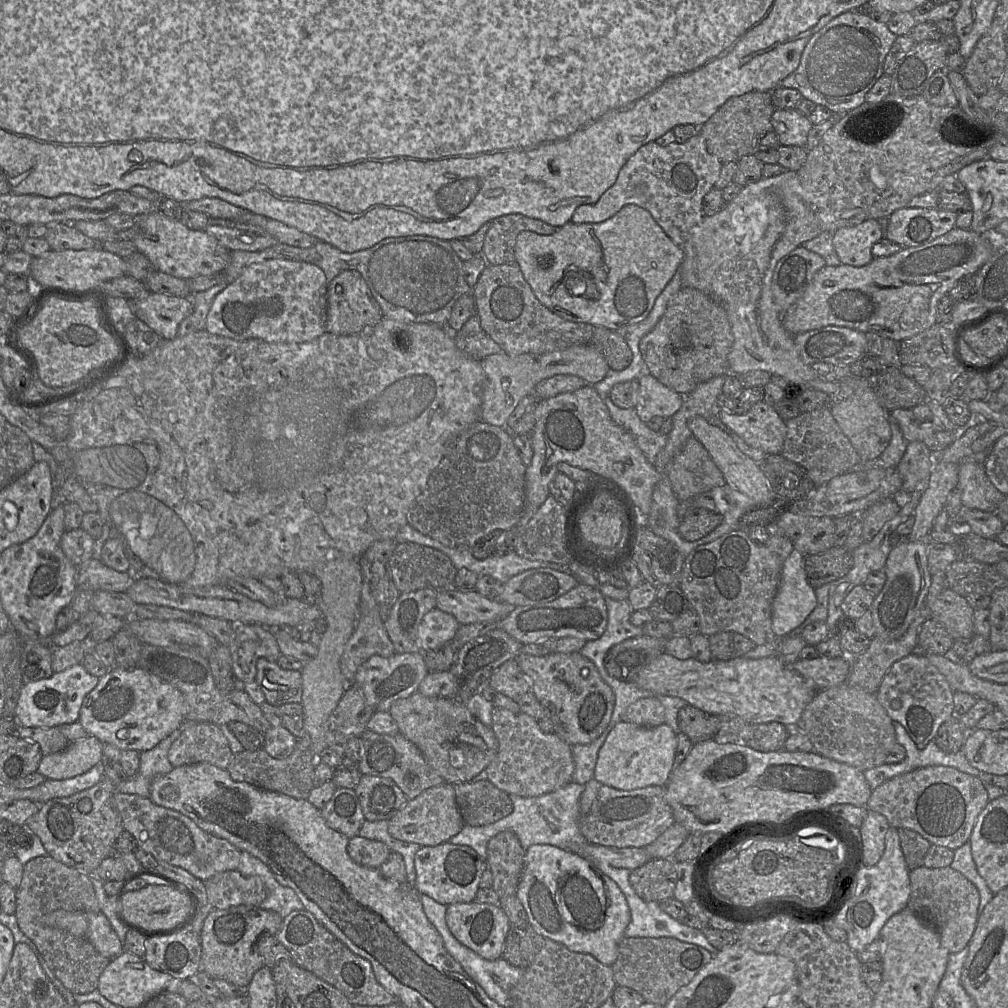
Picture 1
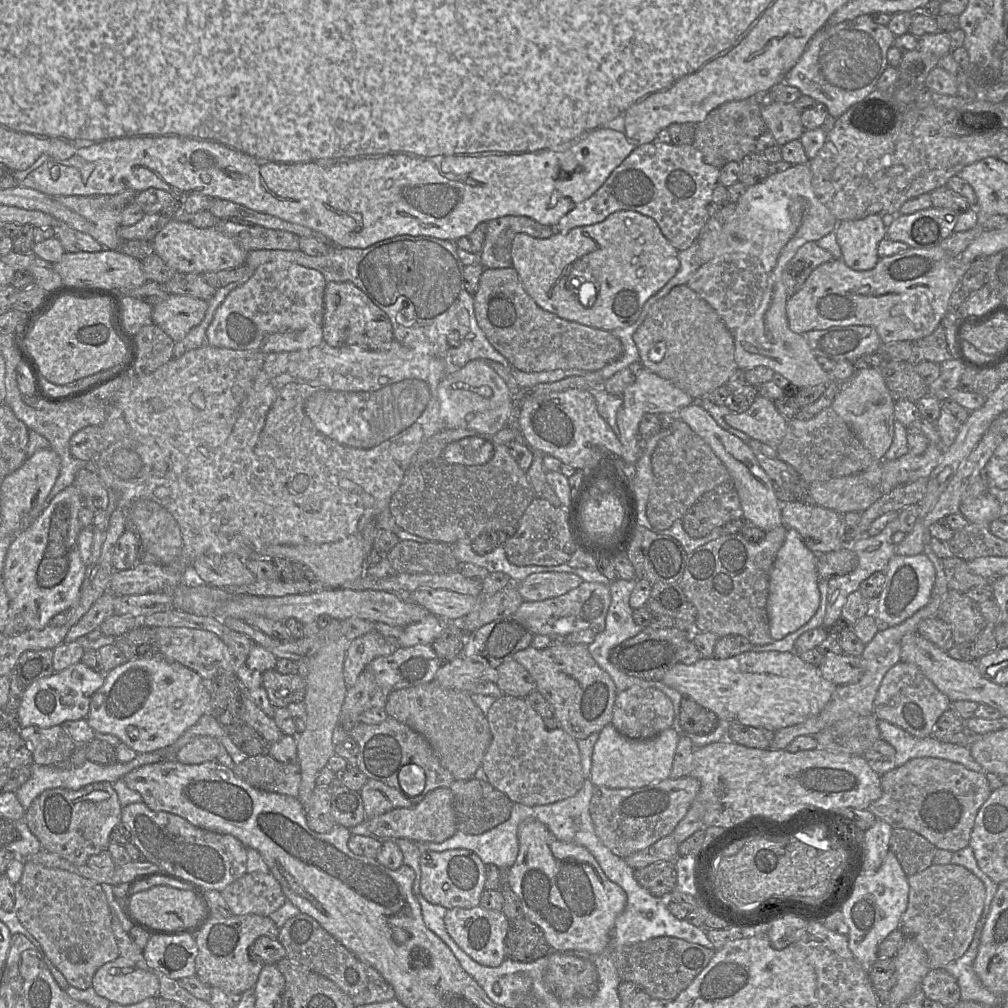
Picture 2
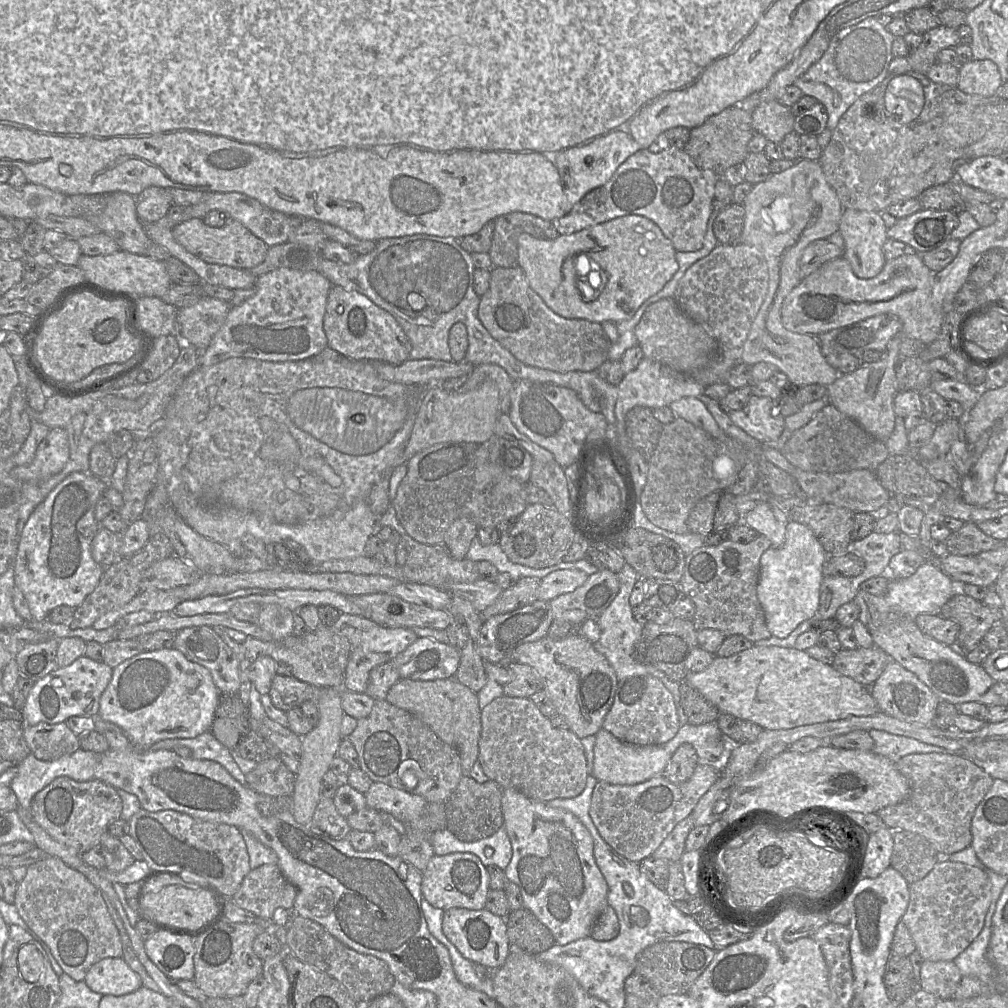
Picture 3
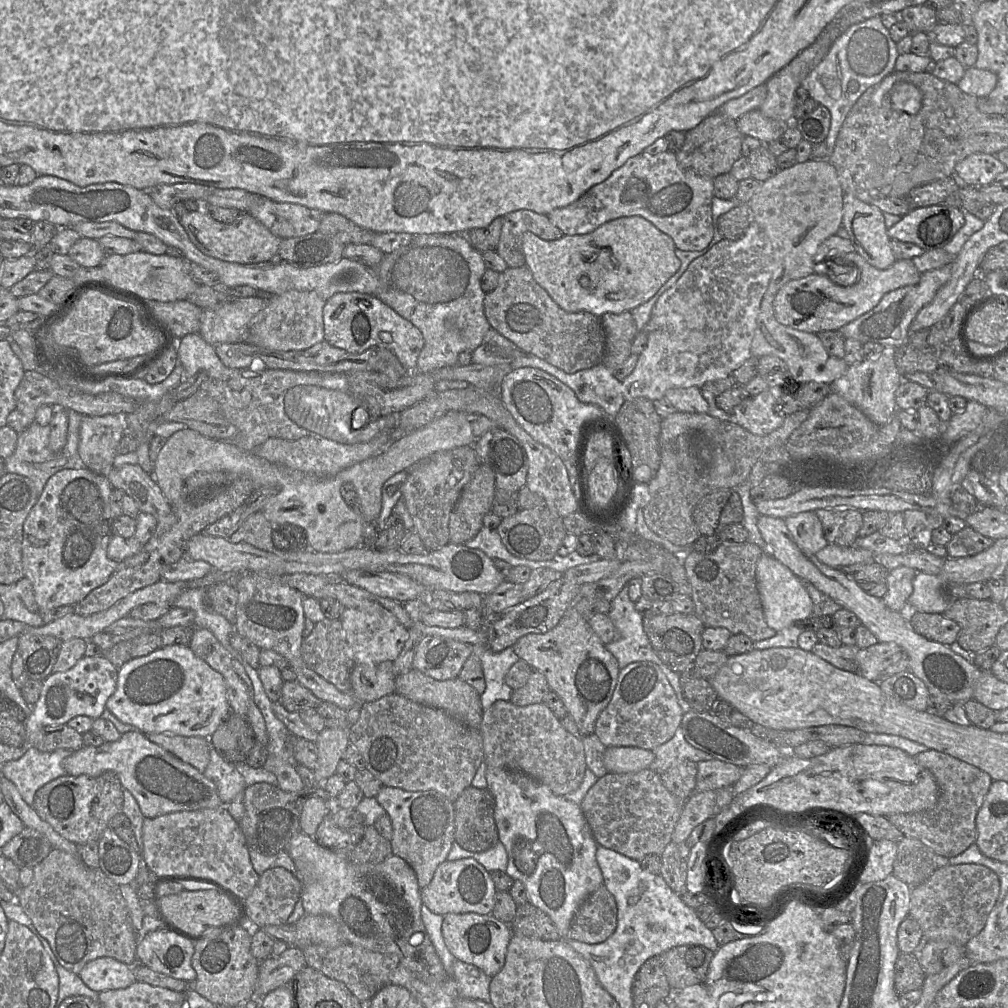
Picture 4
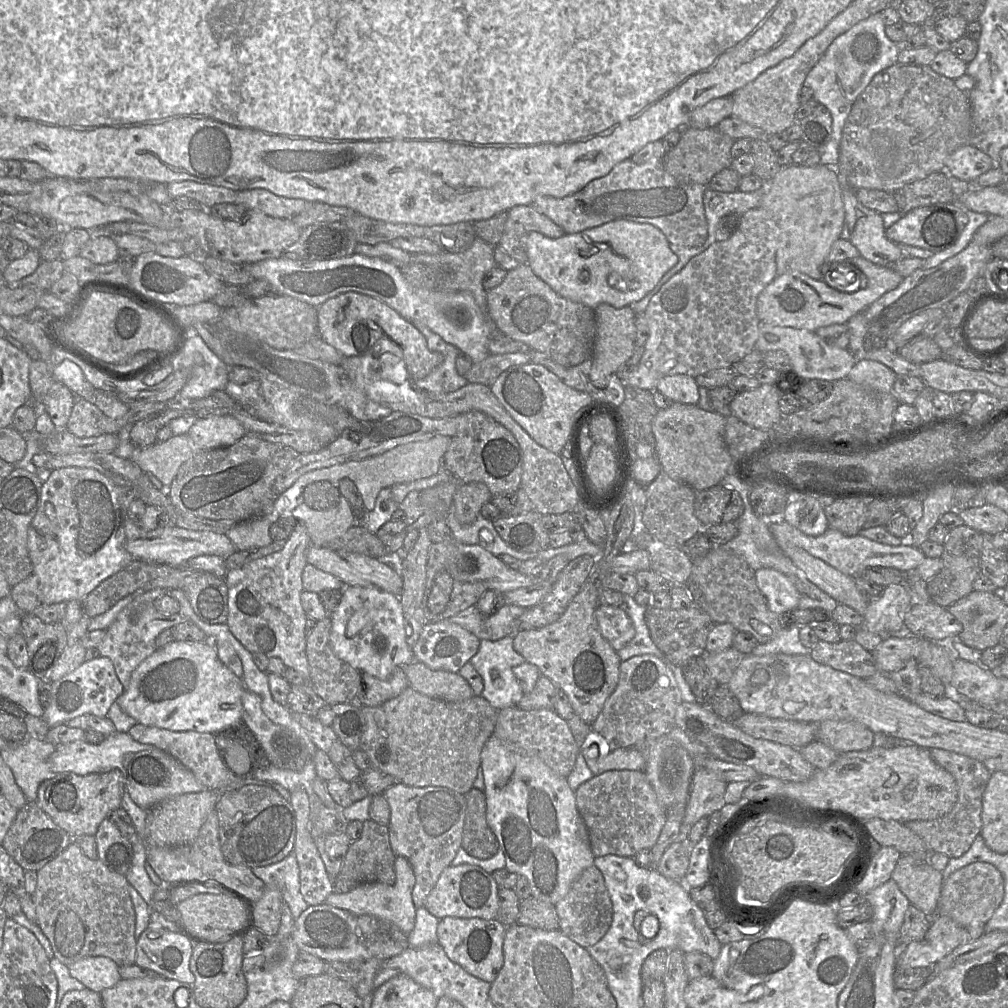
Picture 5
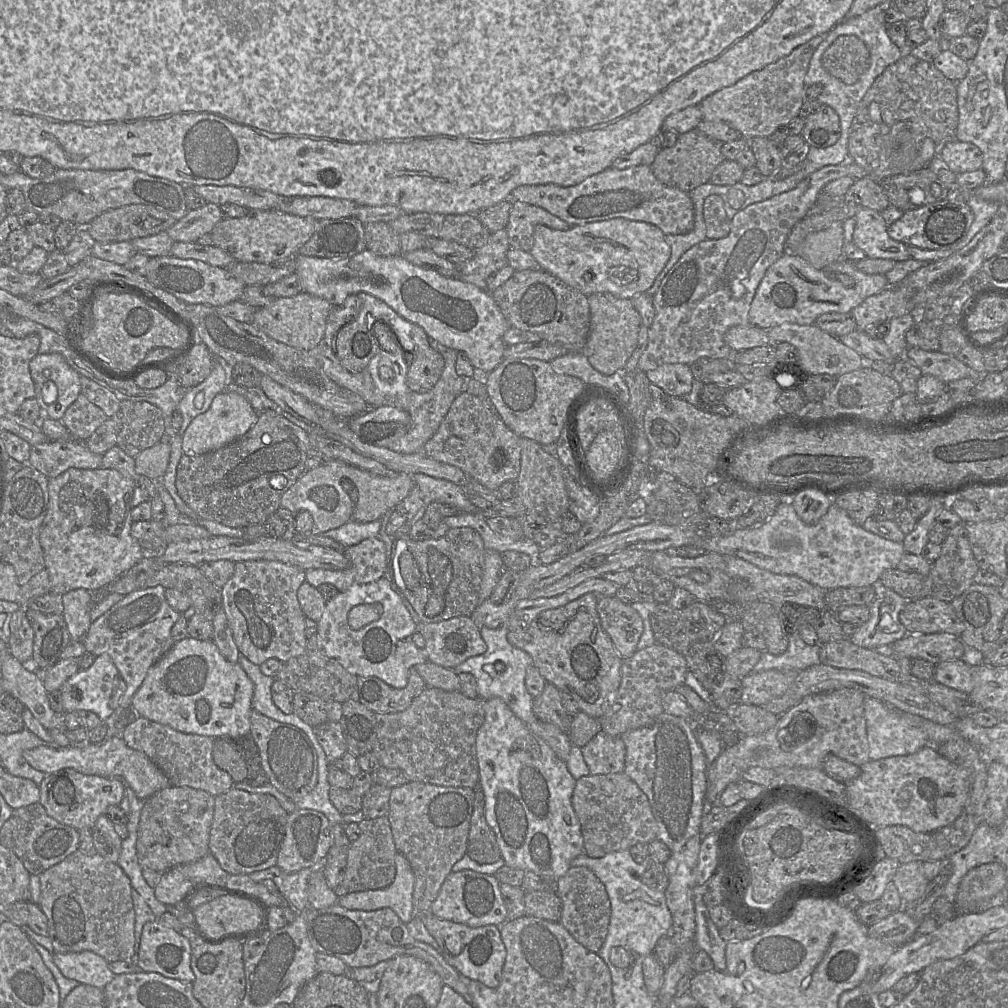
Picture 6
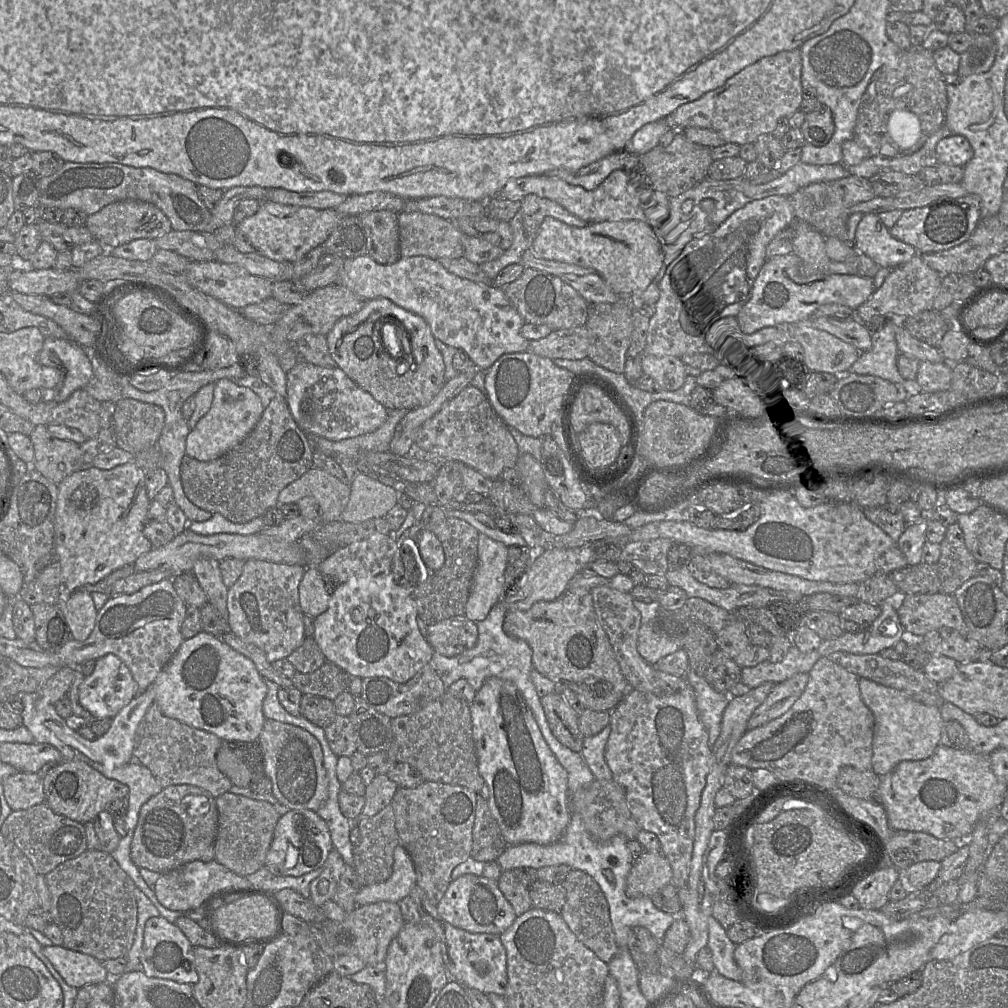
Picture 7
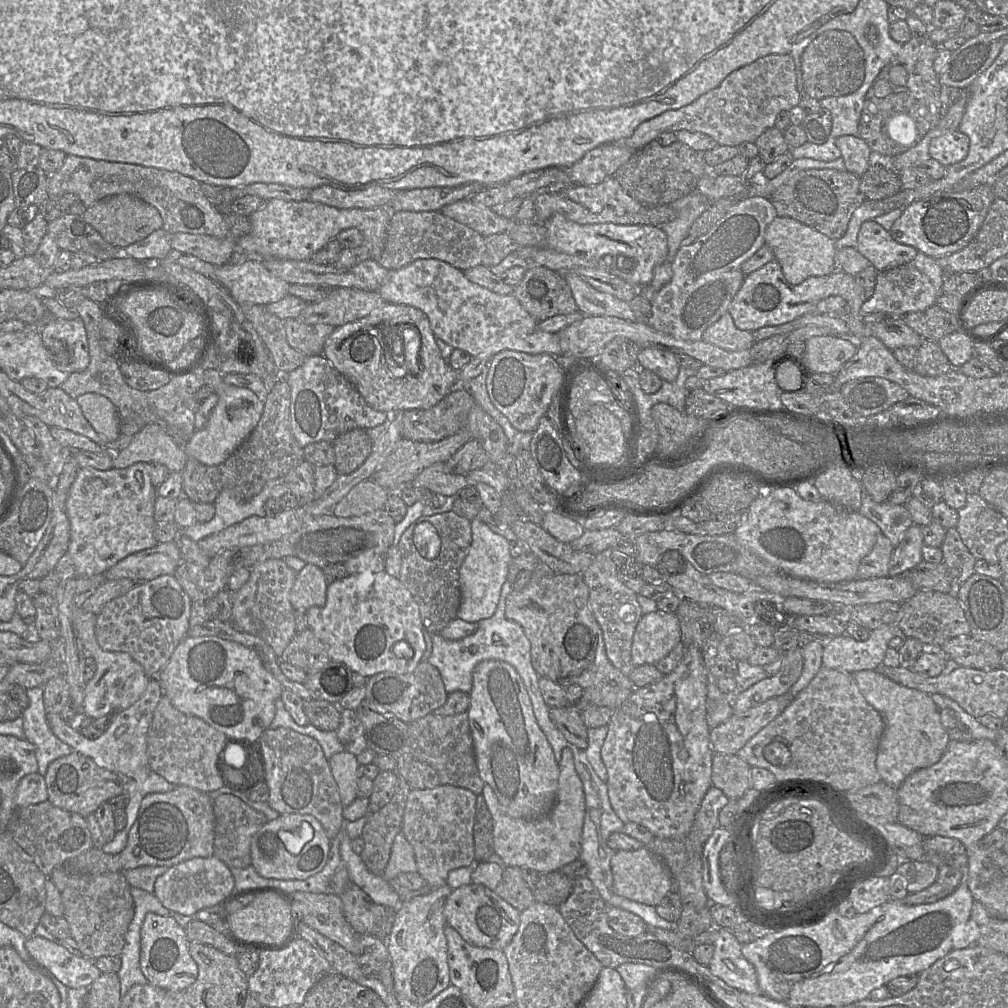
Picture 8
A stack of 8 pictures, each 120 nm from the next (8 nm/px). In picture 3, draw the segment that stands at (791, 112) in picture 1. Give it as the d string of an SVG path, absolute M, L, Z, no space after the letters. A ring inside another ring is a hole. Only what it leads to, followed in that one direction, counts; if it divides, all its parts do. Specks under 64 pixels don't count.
M778 100L761 101L750 110L754 133L762 134L768 141L781 143L787 134L794 131L795 116L789 107L781 104Z

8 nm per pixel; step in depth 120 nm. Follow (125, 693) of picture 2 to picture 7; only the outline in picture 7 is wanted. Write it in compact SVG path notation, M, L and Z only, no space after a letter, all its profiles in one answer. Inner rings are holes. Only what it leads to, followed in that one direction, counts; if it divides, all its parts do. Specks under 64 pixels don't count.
M207 632L184 639L149 687L155 691L154 704L165 716L213 733L224 742L257 741L263 730L266 679L252 660Z

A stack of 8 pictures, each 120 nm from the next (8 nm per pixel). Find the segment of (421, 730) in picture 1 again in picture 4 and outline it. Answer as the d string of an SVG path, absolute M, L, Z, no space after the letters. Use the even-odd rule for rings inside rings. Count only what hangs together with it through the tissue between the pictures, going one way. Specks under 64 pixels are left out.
M412 668L407 673L396 677L395 693L416 703L442 709L469 727L480 729L483 716L480 695L470 684L458 677L449 680L435 680Z

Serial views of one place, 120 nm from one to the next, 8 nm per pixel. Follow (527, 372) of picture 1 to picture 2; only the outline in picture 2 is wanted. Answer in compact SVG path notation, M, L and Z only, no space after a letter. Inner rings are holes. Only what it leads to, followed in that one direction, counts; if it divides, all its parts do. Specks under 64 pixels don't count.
M475 359L459 370L450 370L438 385L440 417L444 429L464 428L495 435L507 425L512 395L505 381L487 364L490 359Z

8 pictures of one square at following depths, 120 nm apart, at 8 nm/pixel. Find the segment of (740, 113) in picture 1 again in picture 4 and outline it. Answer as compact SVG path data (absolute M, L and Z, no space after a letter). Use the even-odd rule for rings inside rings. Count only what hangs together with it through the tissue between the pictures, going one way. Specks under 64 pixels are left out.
M714 112L697 126L685 132L684 144L676 152L679 166L690 173L709 178L729 173L733 164L742 156L741 145L744 136L737 128L736 121Z

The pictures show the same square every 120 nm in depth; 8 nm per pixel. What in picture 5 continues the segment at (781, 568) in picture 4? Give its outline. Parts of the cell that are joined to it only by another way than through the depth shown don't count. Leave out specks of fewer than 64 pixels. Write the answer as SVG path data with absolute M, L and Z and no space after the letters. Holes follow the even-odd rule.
M762 568L755 571L755 579L773 613L782 616L798 608L799 593L784 574L771 568Z

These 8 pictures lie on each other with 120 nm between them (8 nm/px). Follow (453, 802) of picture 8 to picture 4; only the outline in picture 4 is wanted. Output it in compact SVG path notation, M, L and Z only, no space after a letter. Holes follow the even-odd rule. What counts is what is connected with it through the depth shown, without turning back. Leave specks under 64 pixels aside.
M382 786L375 798L392 823L392 854L401 857L411 866L419 888L423 889L432 880L436 868L447 860L455 841L453 802L434 790L406 791L389 786Z

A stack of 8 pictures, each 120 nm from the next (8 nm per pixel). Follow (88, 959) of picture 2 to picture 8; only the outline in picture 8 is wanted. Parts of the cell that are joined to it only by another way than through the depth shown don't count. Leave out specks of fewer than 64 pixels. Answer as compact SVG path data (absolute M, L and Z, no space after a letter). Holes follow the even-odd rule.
M64 866L56 867L48 877L57 887L63 903L63 917L69 923L70 936L77 942L82 956L95 961L104 956L119 956L123 950L126 934L135 913L131 886L123 872L86 875L71 873Z

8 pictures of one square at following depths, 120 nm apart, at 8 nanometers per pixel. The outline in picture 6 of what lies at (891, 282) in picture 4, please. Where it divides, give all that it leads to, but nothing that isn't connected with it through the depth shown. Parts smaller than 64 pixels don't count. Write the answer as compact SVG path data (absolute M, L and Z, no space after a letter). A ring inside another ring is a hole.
M784 253L766 271L761 279L749 308L749 324L763 330L793 323L815 324L816 319L828 312L848 313L868 297L878 294L889 286L882 274L857 275L849 277L853 285L845 286L838 279L830 279L825 273L814 268L808 261L795 253Z

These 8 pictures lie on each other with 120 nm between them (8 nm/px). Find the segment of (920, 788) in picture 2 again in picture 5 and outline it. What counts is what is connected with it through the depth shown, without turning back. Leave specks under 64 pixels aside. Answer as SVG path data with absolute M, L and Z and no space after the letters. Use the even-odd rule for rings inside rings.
M939 748L929 750L932 759L954 777L957 785L956 803L941 818L928 821L909 821L904 824L924 840L928 851L941 853L949 858L957 858L968 851L981 832L982 796L992 772L984 764L968 756Z

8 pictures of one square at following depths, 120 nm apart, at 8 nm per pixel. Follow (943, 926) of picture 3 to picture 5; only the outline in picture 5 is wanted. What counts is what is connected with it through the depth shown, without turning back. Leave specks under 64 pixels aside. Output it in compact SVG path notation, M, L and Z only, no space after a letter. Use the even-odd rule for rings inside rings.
M974 862L952 873L941 888L937 915L950 917L964 928L984 928L1004 896L1004 880L990 863Z

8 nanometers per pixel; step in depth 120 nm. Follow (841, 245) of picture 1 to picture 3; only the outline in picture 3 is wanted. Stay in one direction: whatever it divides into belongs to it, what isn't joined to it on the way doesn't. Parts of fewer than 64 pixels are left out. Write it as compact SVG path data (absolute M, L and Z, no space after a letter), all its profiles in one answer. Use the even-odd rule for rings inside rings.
M856 209L843 210L839 227L845 242L843 257L848 260L857 277L874 278L883 270L887 261L883 252L883 246L888 239L887 230L881 213Z

